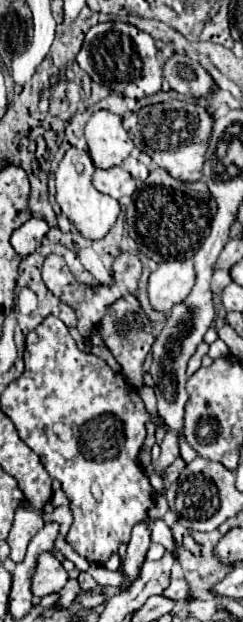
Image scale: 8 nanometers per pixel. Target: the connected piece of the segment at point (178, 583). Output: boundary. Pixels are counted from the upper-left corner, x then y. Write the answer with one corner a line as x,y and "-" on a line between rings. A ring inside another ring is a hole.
180,577
180,579
172,579
170,587
162,595
170,597
174,601
180,601
180,599
186,599
188,593
190,593
190,585
188,585
188,581
184,577

